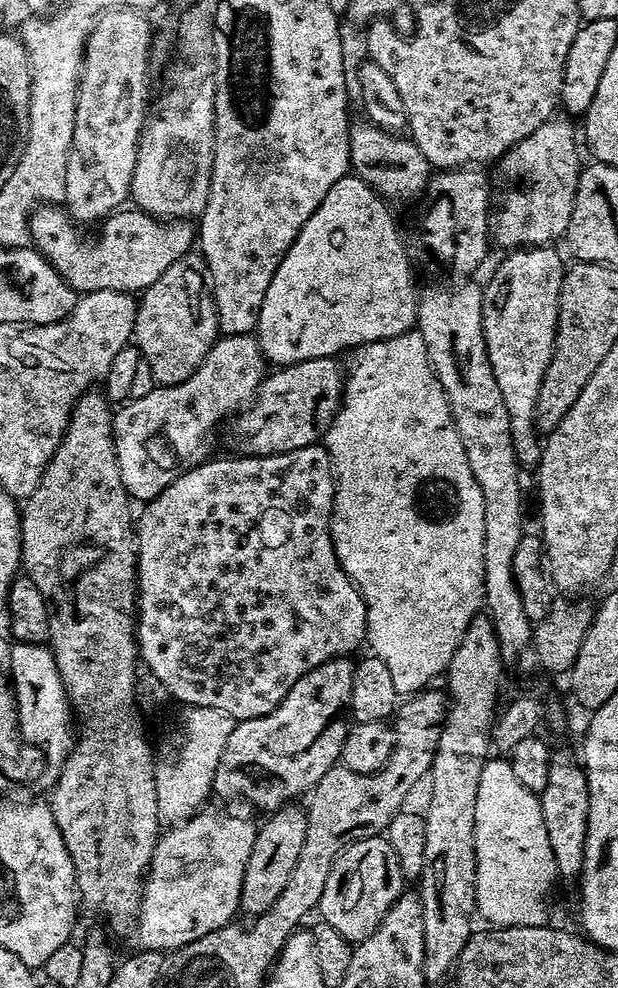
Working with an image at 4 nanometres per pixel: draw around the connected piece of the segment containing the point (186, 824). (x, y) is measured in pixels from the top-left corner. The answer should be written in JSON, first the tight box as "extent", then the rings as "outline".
{"extent":[134,810,257,954],"outline":[[[200,810],[181,824],[169,827],[157,839],[150,866],[144,877],[144,889],[140,892],[140,910],[136,913],[134,937],[141,949],[171,954],[176,949],[224,928],[233,923],[240,912],[240,891],[242,874],[254,846],[257,825],[251,824],[244,816],[231,816],[228,812],[206,812]]]}

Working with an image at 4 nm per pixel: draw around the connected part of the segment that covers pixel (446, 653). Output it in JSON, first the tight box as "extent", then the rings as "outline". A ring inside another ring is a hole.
{"extent":[322,330,486,694],"outline":[[[419,330],[362,344],[348,358],[344,377],[344,399],[322,441],[324,447],[328,449],[336,477],[336,497],[332,500],[332,545],[336,551],[336,560],[342,566],[342,570],[346,570],[348,577],[355,582],[364,599],[368,611],[367,647],[372,647],[369,649],[374,655],[382,658],[386,666],[390,666],[390,678],[397,693],[415,694],[427,689],[433,683],[431,680],[439,672],[441,675],[447,669],[448,663],[454,658],[454,652],[462,642],[464,631],[468,629],[475,616],[481,615],[484,604],[483,546],[486,538],[486,510],[482,502],[482,490],[474,478],[474,470],[470,470],[470,462],[466,462],[466,450],[462,450],[462,438],[454,426],[448,399],[442,390],[442,382],[438,382],[434,374],[426,342]]]}

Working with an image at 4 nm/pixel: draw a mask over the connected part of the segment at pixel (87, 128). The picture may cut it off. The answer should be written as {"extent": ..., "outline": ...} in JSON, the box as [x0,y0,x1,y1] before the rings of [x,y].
{"extent":[63,8,152,225],"outline":[[[110,8],[96,17],[96,25],[84,43],[84,69],[80,71],[76,95],[74,134],[66,162],[66,194],[63,198],[68,215],[81,225],[103,221],[113,212],[123,209],[130,200],[136,150],[140,146],[140,134],[144,131],[146,113],[150,108],[148,55],[152,52],[152,24],[144,16],[147,15],[139,8]]]}

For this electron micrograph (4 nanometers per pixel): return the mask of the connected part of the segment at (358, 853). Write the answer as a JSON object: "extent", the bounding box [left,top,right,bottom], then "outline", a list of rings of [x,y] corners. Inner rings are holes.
{"extent":[318,835,406,942],"outline":[[[383,835],[371,836],[349,844],[334,862],[330,878],[326,878],[326,890],[322,890],[318,912],[319,915],[324,915],[321,916],[323,923],[334,926],[334,930],[338,930],[342,938],[346,938],[349,942],[359,942],[374,934],[382,918],[386,918],[386,912],[390,910],[392,903],[400,897],[405,888],[406,881],[390,842]]]}

